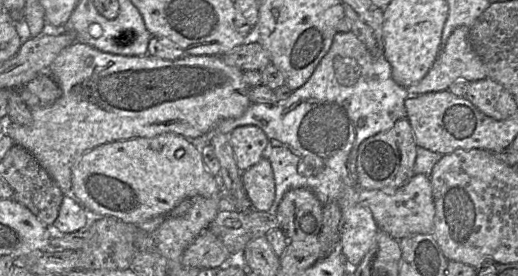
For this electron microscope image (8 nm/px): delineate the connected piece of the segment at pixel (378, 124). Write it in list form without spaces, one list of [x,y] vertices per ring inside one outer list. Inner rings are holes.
[[[338,31],[311,77],[287,100],[273,104],[251,104],[239,118],[222,120],[205,135],[191,141],[194,144],[208,144],[214,133],[229,135],[239,126],[258,126],[268,138],[263,158],[270,161],[275,181],[275,198],[269,211],[275,212],[285,193],[298,188],[311,190],[324,206],[330,202],[337,203],[338,199],[344,197],[345,190],[354,190],[358,186],[356,159],[360,144],[391,129],[399,119],[406,118],[405,100],[409,96],[407,88],[394,81],[391,65],[383,54],[369,51],[353,31]],[[359,119],[364,119],[364,126],[357,125]]]

